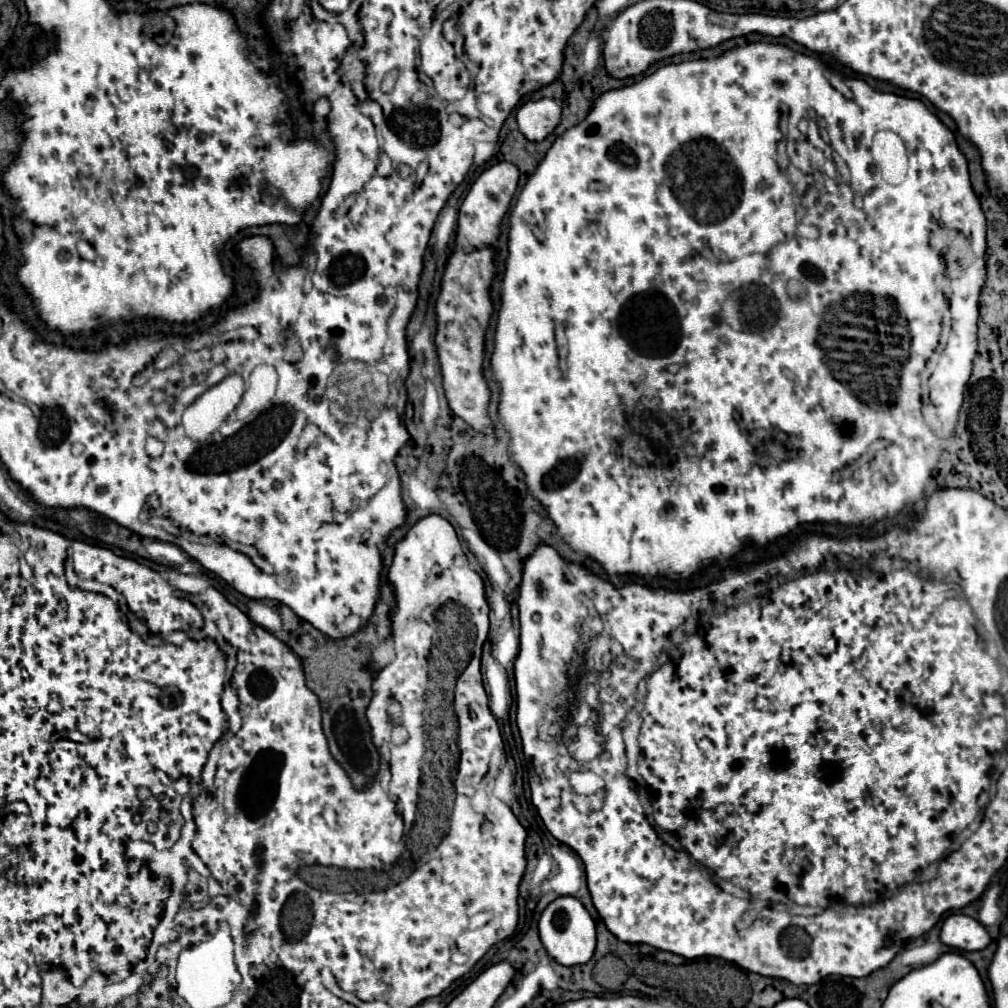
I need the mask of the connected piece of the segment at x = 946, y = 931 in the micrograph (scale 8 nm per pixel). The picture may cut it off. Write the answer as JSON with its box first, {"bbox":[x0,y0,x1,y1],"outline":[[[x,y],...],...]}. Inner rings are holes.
{"bbox":[941,914,991,950],"outline":[[[951,914],[941,926],[941,942],[959,950],[983,950],[991,942],[985,926],[971,916]]]}

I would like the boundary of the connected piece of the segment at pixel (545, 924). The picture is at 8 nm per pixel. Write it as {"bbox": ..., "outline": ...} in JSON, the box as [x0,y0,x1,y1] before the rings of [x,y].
{"bbox":[539,896,595,966],"outline":[[[559,896],[553,900],[539,918],[539,936],[551,958],[555,958],[563,966],[585,964],[591,960],[595,952],[595,922],[575,896]]]}

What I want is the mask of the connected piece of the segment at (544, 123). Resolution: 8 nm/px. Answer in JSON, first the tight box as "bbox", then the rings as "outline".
{"bbox":[517,98,561,142],"outline":[[[553,98],[525,102],[517,110],[517,126],[525,138],[539,142],[545,140],[561,120],[561,106]]]}

